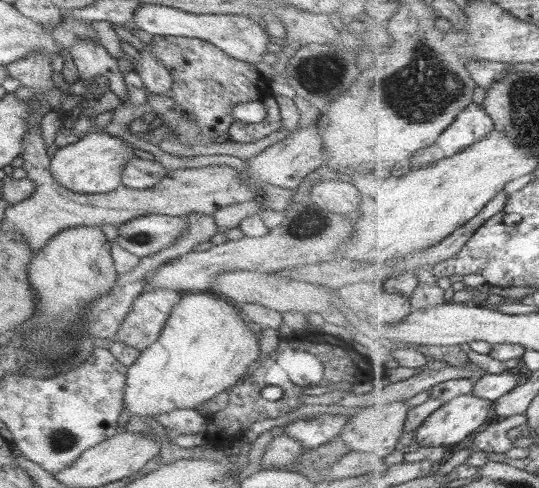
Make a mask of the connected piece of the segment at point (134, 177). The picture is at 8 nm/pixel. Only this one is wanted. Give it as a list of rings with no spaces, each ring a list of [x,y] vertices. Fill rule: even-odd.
[[[129,159],[121,169],[120,183],[130,189],[146,189],[158,183],[167,170],[156,161]]]

